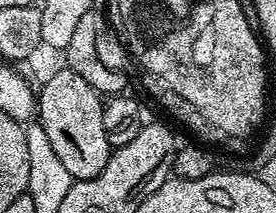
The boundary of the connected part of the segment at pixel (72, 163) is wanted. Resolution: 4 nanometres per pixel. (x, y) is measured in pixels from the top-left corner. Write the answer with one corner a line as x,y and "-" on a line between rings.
65,66
59,67
59,72
54,72
39,87
36,92
36,120
42,125
44,134
48,134
48,143
52,146
52,150
60,158
68,174
74,180
87,180
88,178
96,178
96,174
100,174
100,170
104,170
104,166
108,162
112,151
108,137
104,135
104,114
102,106
103,97
92,86
88,86
88,82
84,82
84,78
80,78
80,74
76,74

